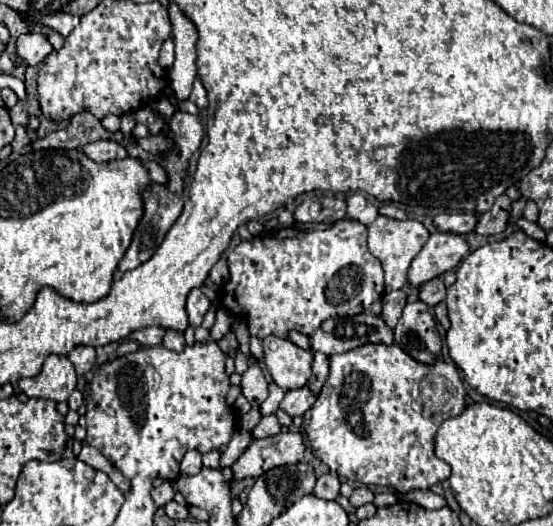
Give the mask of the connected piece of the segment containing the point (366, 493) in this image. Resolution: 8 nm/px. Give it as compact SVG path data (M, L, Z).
M366 486L354 488L354 492L352 492L352 496L350 496L350 504L352 504L354 508L364 506L364 504L370 504L372 500L374 500L374 494L372 494L372 490L366 488Z

